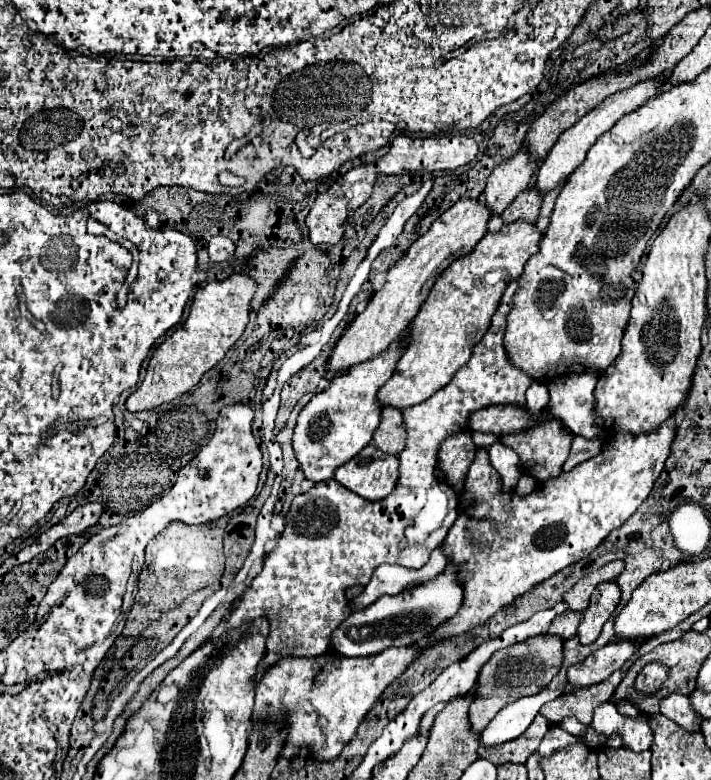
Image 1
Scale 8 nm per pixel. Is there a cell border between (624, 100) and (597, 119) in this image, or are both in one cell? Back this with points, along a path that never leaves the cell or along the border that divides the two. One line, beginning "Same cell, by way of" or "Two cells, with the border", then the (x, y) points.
Same cell, by way of (610, 110)

